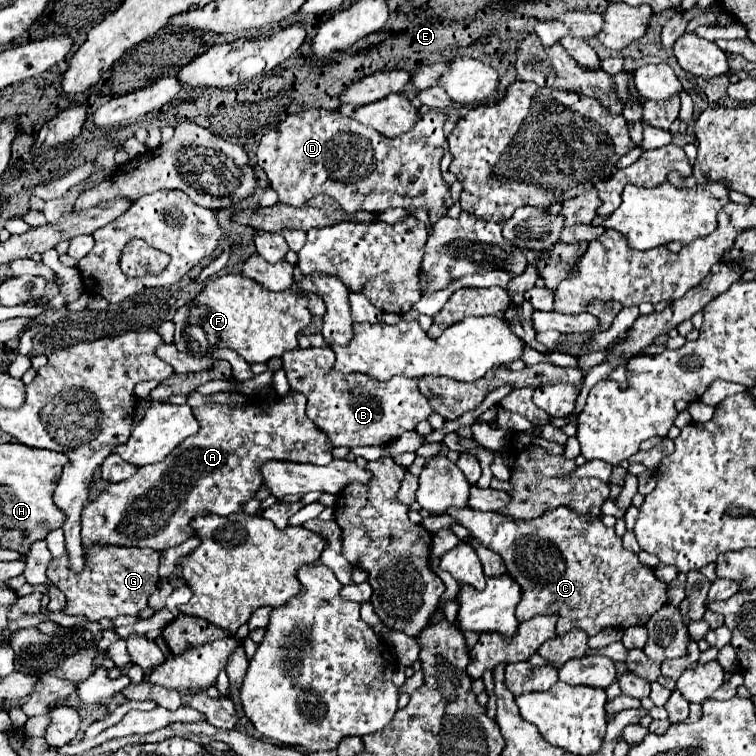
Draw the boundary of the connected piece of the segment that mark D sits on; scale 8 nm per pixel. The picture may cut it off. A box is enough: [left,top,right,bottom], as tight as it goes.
[258,109,450,215]

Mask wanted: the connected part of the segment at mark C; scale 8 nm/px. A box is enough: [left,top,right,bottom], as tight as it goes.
[447,507,668,637]

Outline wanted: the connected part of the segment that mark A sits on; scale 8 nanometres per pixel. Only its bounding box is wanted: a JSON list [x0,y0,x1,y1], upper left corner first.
[82,393,332,551]

